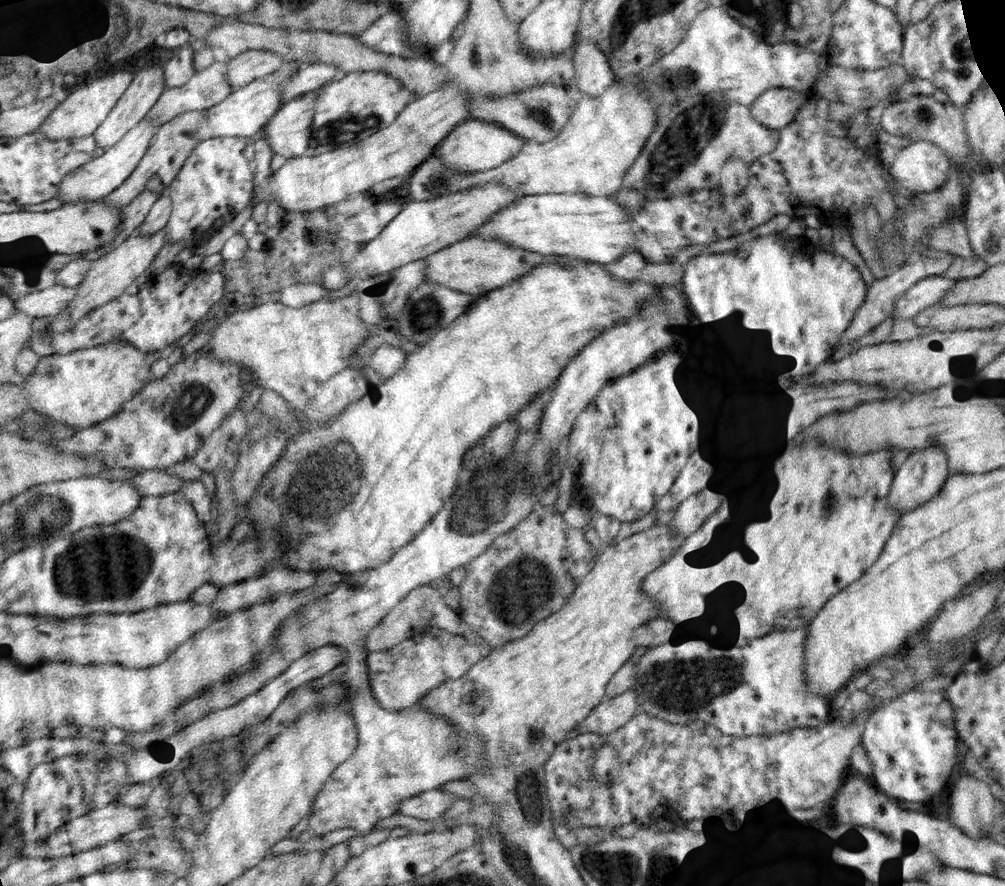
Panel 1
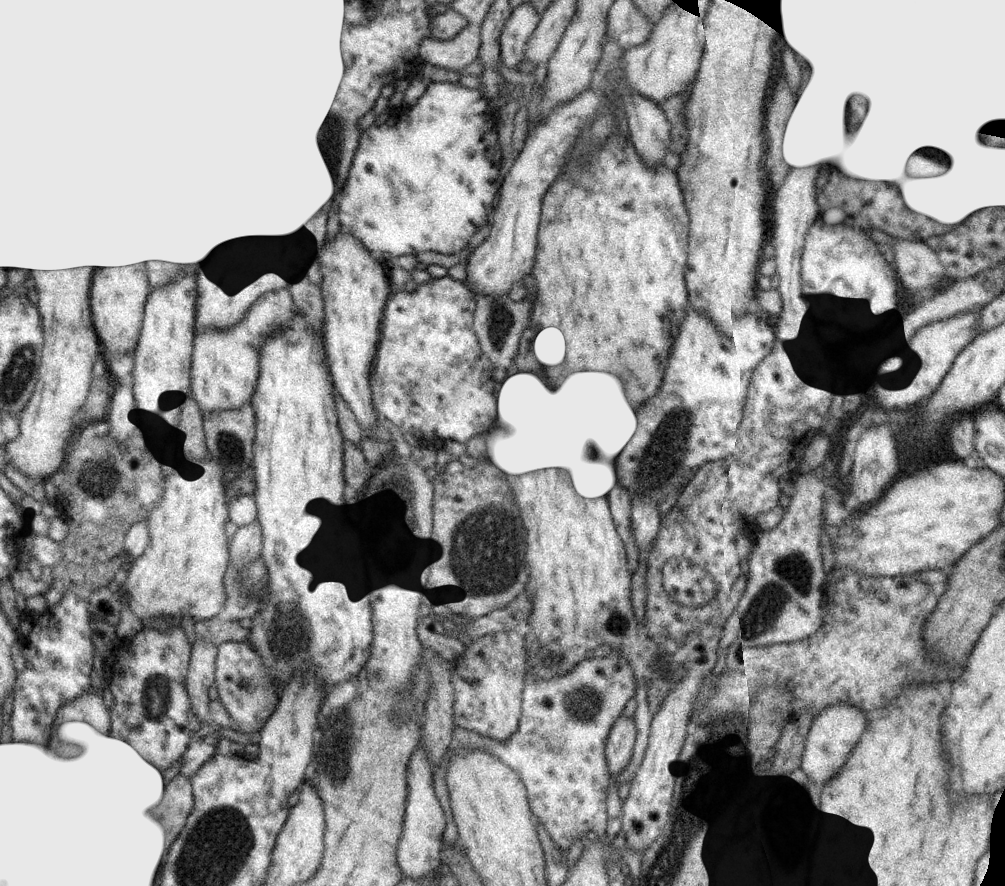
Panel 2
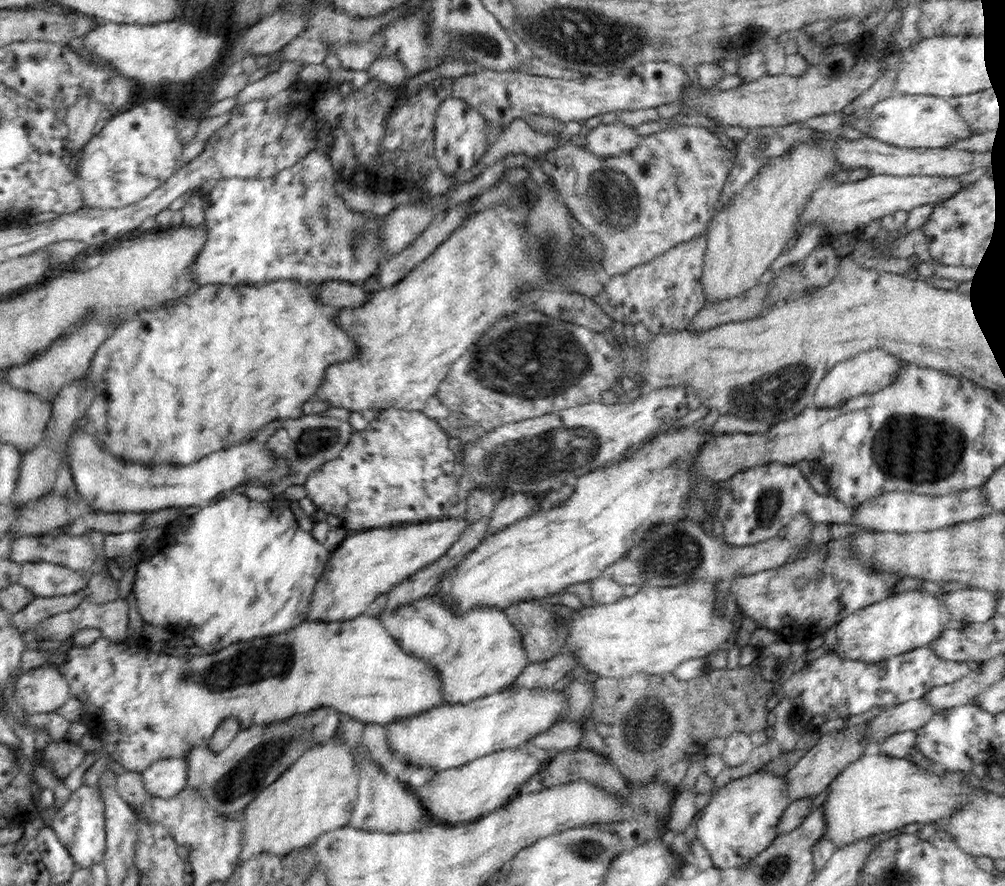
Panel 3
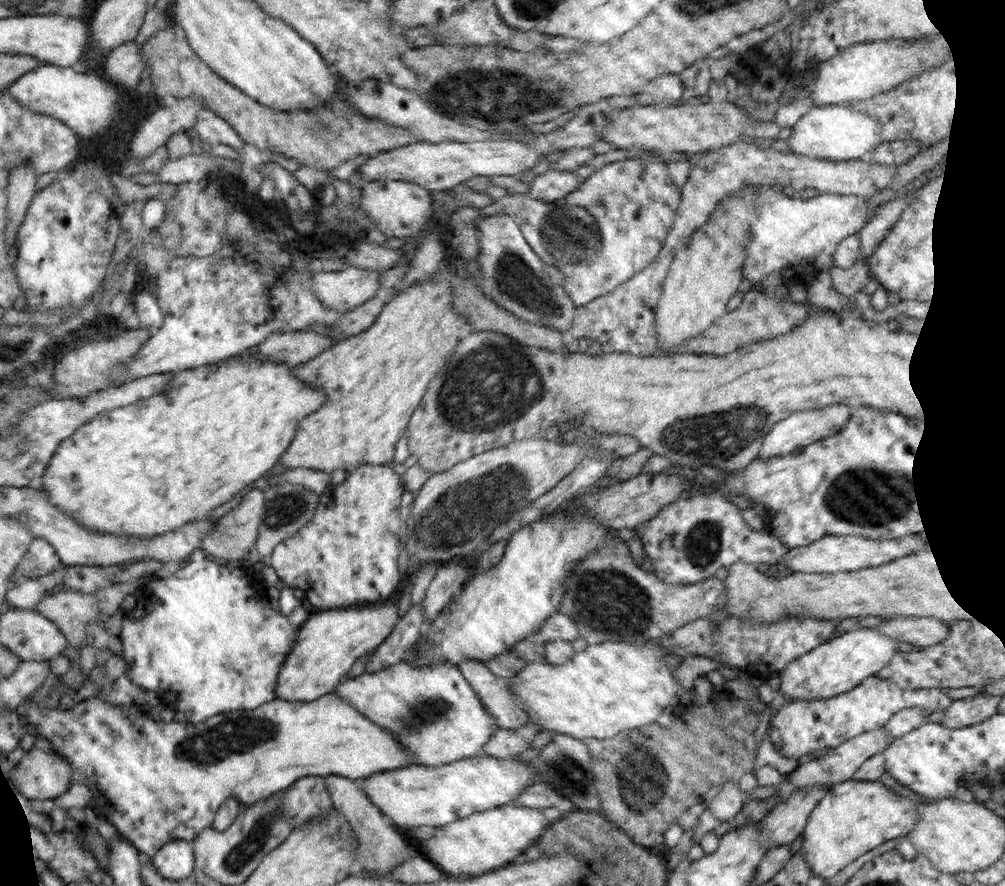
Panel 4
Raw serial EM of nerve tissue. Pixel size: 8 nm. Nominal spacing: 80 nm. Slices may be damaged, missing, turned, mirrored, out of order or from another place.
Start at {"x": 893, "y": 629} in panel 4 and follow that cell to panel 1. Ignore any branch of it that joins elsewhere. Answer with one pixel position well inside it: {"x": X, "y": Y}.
{"x": 3, "y": 403}

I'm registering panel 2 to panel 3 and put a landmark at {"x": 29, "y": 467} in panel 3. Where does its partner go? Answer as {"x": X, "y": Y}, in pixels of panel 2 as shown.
{"x": 620, "y": 53}

